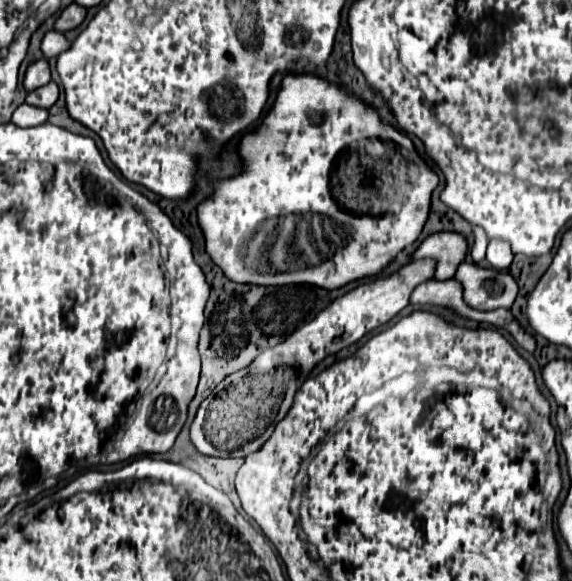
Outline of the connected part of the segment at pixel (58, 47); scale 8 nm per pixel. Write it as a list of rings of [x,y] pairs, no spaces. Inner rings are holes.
[[[48,31],[44,35],[44,39],[42,39],[42,45],[40,45],[40,49],[42,49],[42,53],[44,53],[46,59],[58,57],[68,47],[70,47],[70,43],[66,41],[66,37],[60,31]]]

